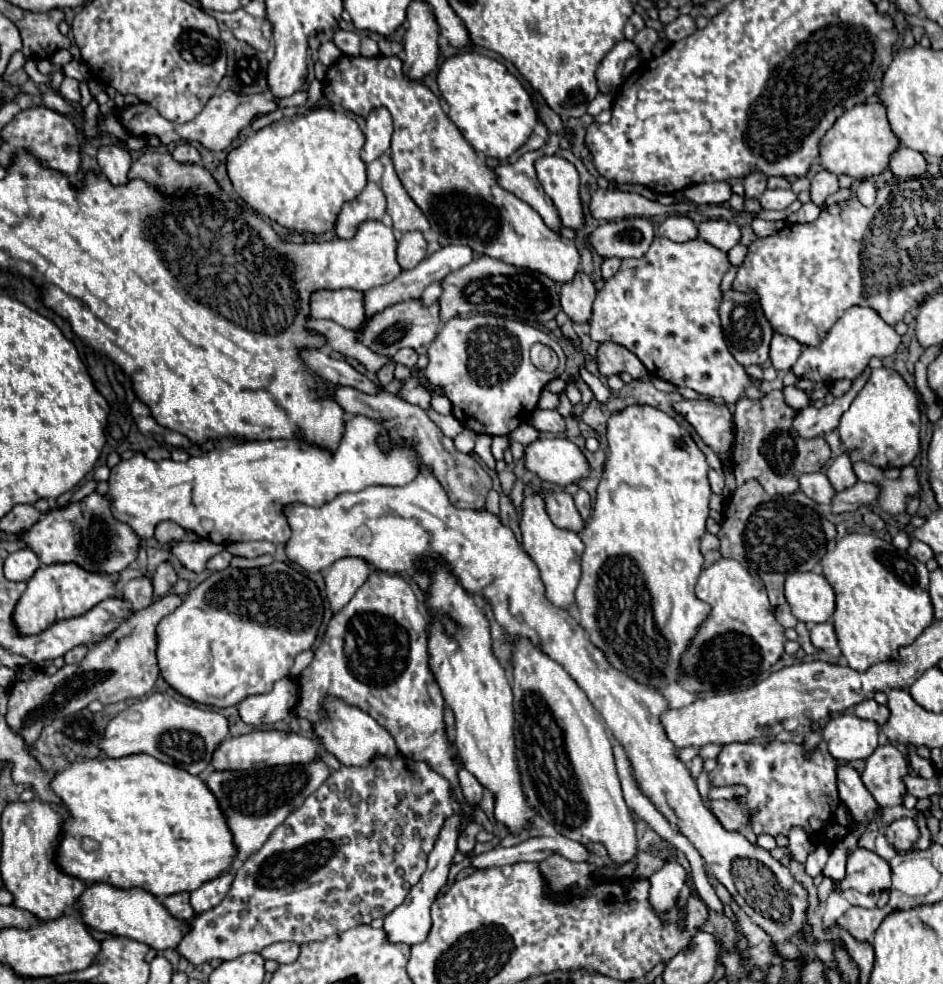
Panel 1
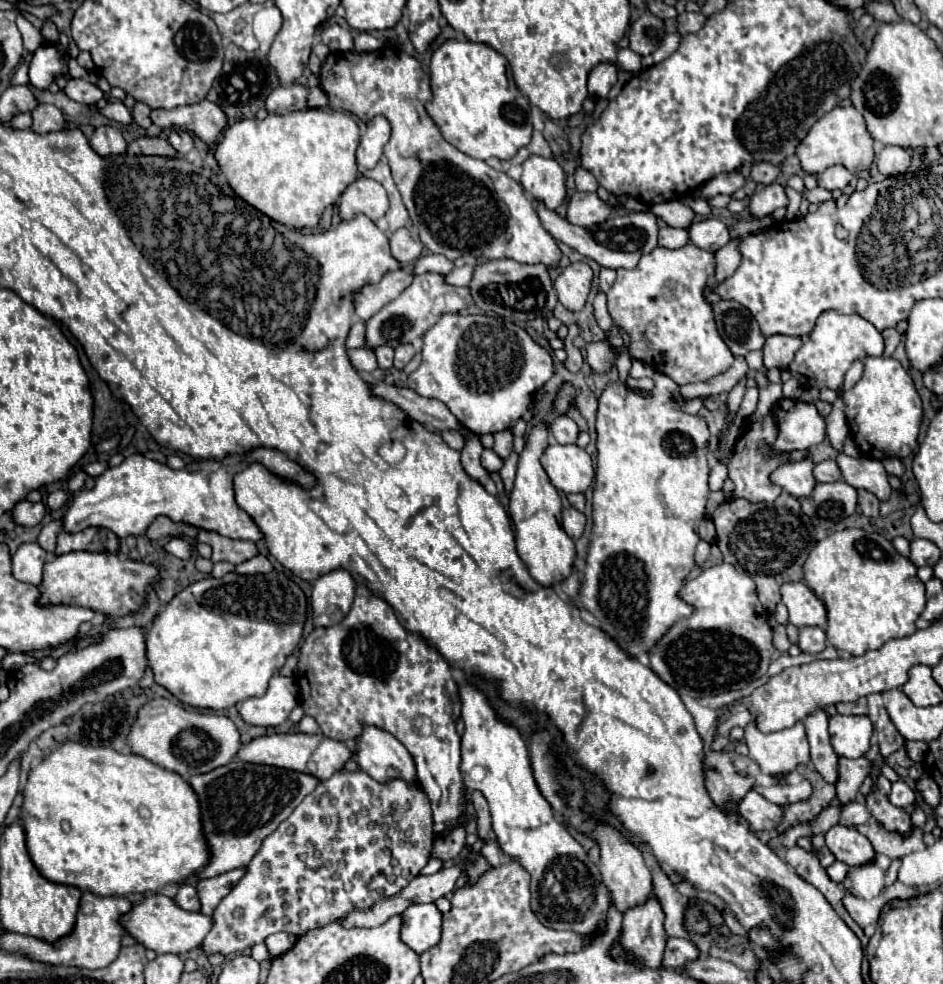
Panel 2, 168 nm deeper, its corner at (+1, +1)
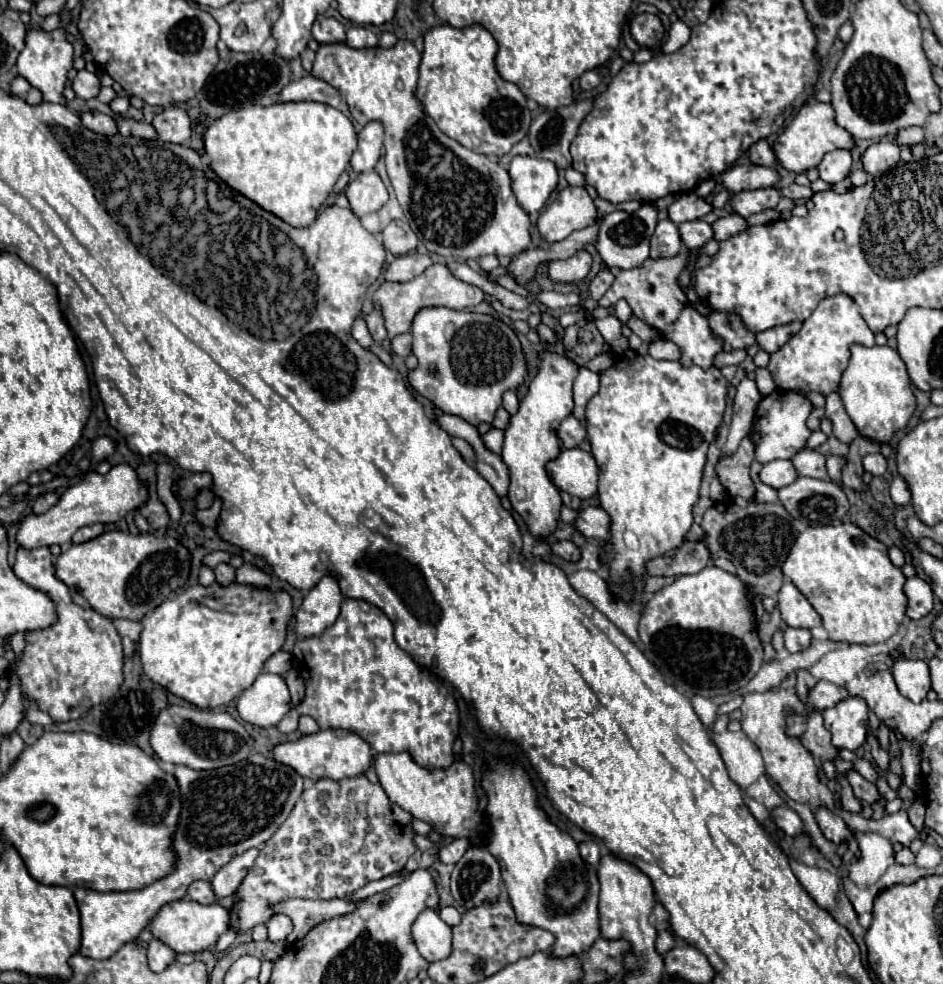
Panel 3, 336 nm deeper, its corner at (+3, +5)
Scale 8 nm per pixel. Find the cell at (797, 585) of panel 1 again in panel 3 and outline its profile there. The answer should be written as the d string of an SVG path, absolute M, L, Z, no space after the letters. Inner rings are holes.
M786 581L778 591L778 609L788 627L812 629L822 623L820 615L814 611L808 599L790 581Z

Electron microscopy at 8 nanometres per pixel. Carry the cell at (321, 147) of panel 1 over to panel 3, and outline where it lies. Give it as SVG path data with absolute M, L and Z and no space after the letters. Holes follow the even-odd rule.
M274 103L268 107L242 107L216 119L204 133L204 149L210 157L212 171L232 189L252 199L262 209L274 213L292 227L314 223L312 209L318 211L340 173L346 169L356 151L356 131L352 121L334 107L324 103Z

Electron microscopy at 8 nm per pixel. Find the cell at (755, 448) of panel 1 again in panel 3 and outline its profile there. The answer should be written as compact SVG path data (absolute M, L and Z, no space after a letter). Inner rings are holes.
M744 437L736 453L720 457L720 461L716 463L716 477L732 497L744 497L748 501L754 499L756 489L750 479L752 461L754 461L754 445L748 437Z

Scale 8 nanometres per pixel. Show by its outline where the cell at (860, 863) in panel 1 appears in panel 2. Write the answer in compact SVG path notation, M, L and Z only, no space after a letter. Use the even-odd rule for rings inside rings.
M834 825L824 837L834 857L850 867L860 867L862 863L870 863L870 859L874 859L876 855L872 843L864 835L860 835L854 827Z

